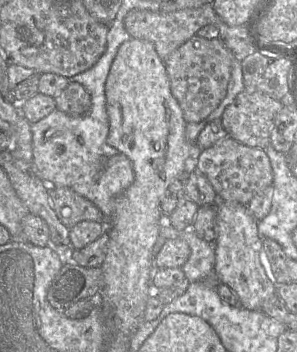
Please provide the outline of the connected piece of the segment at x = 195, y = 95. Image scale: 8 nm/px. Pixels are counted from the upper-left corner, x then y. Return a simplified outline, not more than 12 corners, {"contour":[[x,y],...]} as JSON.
{"contour":[[195,35],[164,59],[186,123],[225,98],[234,54]]}

